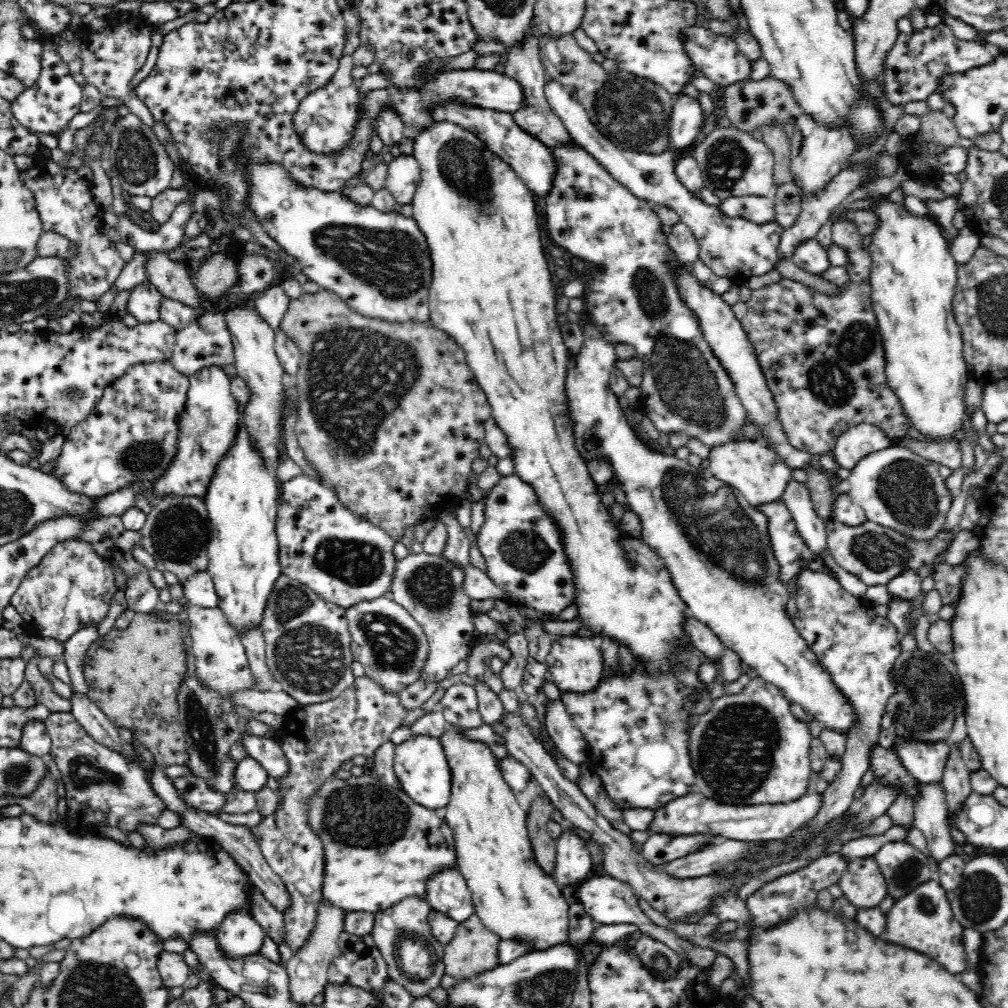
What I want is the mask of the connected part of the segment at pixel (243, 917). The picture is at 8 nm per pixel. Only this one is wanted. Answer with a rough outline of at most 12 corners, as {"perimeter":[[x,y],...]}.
{"perimeter":[[246,911],[217,928],[222,955],[260,955],[264,929]]}

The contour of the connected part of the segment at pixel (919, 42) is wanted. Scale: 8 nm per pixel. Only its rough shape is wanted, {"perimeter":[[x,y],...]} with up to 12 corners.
{"perimeter":[[943,22],[902,31],[885,60],[893,106],[927,101],[944,78],[989,64],[994,45]]}

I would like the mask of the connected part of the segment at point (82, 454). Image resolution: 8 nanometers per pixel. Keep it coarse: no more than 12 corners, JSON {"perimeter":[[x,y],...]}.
{"perimeter":[[132,364],[50,475],[106,496],[176,456],[189,377]]}

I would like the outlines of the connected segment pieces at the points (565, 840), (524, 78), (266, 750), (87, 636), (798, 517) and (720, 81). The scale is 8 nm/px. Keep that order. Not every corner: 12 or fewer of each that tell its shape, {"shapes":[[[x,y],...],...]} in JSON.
{"shapes":[[[564,828],[556,839],[555,871],[566,890],[593,863],[586,840]],[[533,22],[508,51],[503,74],[516,80],[519,128],[551,150],[578,146],[551,110]],[[238,738],[246,756],[270,776],[288,772],[284,751],[273,738]],[[86,626],[63,647],[74,694],[87,696],[84,655],[97,639],[97,628]],[[791,477],[781,499],[814,558],[827,549],[827,520],[808,487]],[[688,27],[684,46],[716,85],[748,80],[752,64],[732,37]]]}

